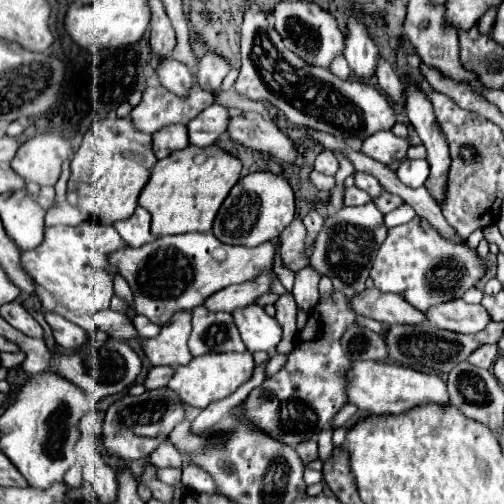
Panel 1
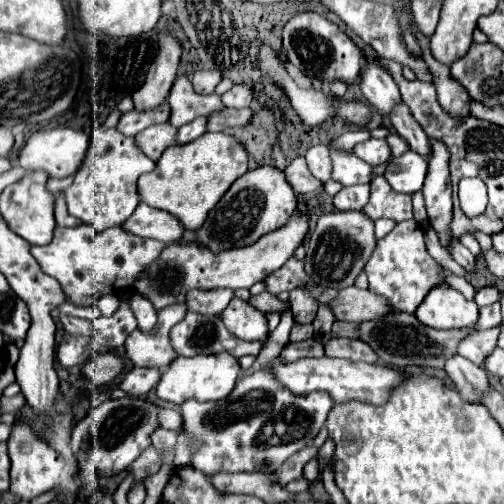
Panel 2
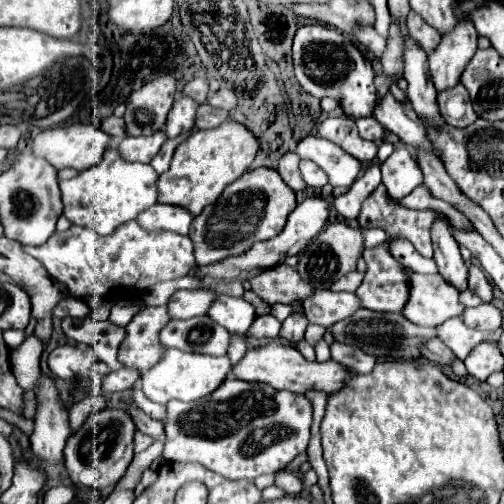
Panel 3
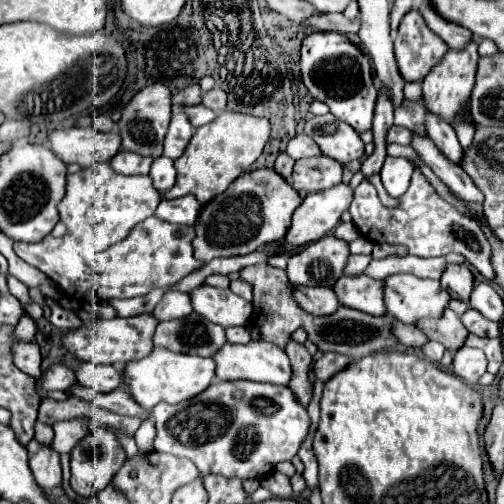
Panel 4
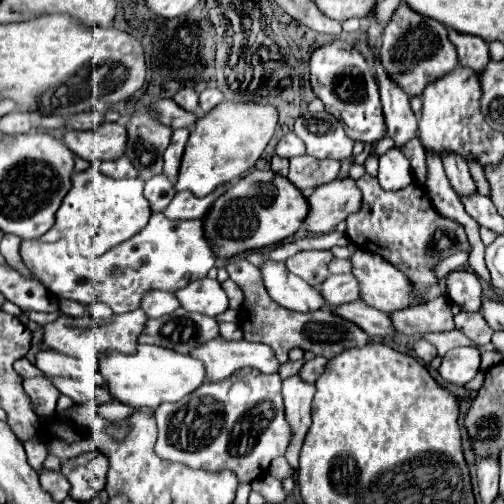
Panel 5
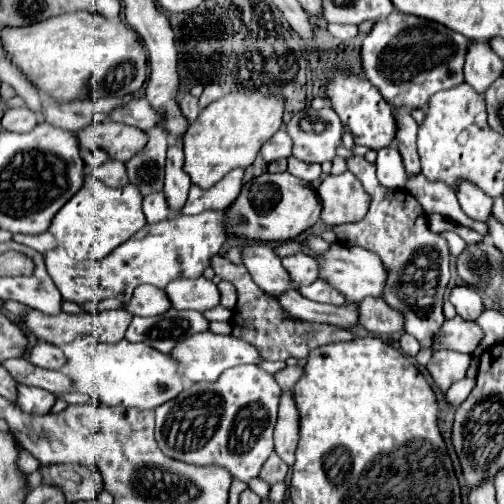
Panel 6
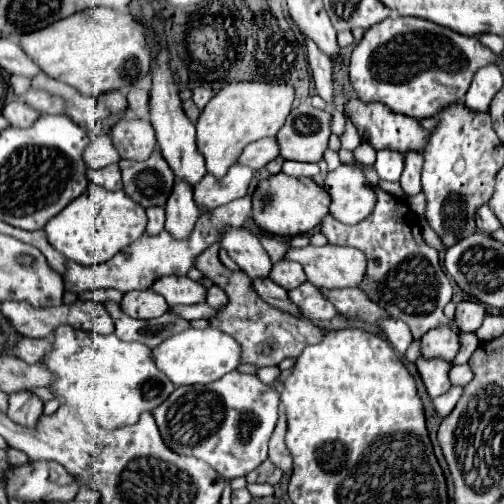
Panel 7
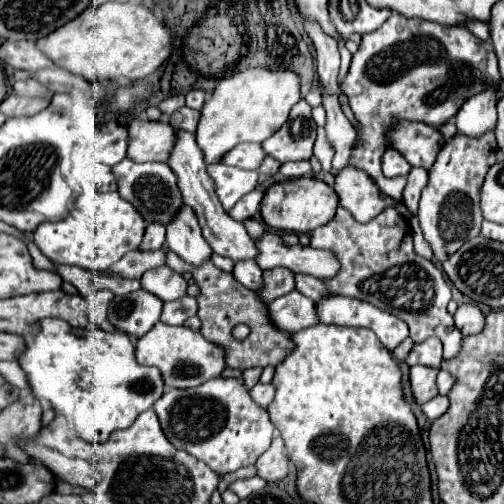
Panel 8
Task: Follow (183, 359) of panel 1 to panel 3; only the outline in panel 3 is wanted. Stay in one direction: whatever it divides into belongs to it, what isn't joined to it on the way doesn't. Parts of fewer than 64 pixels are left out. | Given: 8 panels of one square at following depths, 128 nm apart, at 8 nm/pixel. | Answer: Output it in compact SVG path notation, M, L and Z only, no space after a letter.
M146 306L126 326L126 338L118 348L118 360L132 370L150 370L164 354L158 332L168 322L166 306Z

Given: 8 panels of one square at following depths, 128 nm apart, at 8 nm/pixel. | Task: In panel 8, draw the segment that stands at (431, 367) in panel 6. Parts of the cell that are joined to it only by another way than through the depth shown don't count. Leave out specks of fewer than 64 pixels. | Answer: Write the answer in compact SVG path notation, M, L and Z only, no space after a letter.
M412 366L410 368L410 388L414 394L416 404L426 404L430 398L434 398L438 394L436 390L436 368L428 368L428 366Z

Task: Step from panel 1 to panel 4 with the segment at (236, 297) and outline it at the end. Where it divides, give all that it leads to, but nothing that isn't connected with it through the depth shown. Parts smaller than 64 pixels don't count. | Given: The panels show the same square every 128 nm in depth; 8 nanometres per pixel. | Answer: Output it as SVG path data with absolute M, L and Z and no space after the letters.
M168 290L162 300L156 304L154 308L154 316L156 320L174 320L174 318L182 318L182 316L188 316L192 312L192 304L190 304L190 298L188 294L184 292L178 292L178 290Z

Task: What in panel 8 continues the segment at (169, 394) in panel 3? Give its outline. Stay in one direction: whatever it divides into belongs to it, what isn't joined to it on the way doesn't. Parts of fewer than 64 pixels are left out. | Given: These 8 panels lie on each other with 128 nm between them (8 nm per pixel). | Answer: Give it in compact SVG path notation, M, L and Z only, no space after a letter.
M44 318L34 324L38 332L24 336L24 348L16 354L16 362L24 368L30 394L36 400L46 400L58 416L64 416L70 426L82 426L82 436L88 442L106 442L112 432L130 428L140 412L148 410L164 392L164 382L158 368L140 366L134 358L134 342L120 332L104 332L102 328L72 328L64 320Z

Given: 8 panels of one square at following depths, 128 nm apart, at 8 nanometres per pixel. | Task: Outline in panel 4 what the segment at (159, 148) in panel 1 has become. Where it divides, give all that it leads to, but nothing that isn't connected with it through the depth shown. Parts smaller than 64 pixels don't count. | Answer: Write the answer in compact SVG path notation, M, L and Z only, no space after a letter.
M124 150L110 160L110 166L120 174L148 174L150 164L152 158L142 158L134 152L124 152Z

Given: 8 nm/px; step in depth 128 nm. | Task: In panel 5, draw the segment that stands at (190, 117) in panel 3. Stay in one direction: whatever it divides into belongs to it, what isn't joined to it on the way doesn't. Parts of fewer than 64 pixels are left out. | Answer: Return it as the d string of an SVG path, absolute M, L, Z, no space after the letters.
M178 128L172 134L170 146L164 152L164 174L176 184L178 180L178 170L180 170L180 162L182 162L182 154L184 154L184 146L188 140L190 130L188 128Z

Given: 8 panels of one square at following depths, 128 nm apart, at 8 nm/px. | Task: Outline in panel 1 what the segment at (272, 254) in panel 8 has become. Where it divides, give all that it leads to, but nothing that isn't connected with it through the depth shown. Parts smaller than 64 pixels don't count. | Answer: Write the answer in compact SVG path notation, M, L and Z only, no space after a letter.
M448 300L444 304L436 304L424 312L428 322L432 322L436 328L452 330L452 332L480 332L490 322L488 312L480 304L466 304L460 300Z

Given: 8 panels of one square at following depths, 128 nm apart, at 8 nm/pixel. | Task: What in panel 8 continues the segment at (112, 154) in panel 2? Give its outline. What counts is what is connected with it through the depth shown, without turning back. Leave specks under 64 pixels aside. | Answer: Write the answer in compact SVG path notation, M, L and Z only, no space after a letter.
M106 192L102 194L102 198L96 198L86 206L80 204L80 208L72 210L64 220L40 224L32 234L32 242L54 264L82 266L88 270L108 270L126 252L138 248L144 236L144 228L146 224L132 204L120 198L118 192Z

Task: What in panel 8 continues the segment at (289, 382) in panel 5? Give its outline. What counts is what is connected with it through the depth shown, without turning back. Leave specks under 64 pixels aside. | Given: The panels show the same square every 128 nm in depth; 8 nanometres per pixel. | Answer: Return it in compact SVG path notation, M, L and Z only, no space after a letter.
M276 432L276 436L274 436L274 440L272 440L272 446L256 460L256 470L258 470L258 476L262 478L262 480L266 480L266 482L276 482L276 480L282 480L288 472L290 472L290 466L288 466L288 454L286 454L286 448L284 448L284 442L282 442L282 438L278 436L278 432Z

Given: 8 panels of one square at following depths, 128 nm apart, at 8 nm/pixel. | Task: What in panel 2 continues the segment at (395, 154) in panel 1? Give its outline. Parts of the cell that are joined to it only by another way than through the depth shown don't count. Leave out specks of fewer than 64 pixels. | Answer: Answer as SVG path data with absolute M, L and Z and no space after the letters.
M370 138L362 144L356 144L354 154L372 166L380 166L390 160L390 148L388 148L386 140L376 140L376 138Z

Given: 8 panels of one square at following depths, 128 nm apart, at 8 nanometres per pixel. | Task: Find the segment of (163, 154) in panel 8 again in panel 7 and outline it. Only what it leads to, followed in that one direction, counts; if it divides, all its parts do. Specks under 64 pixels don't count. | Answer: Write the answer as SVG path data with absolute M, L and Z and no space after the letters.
M122 118L108 134L116 144L120 158L148 160L148 156L156 150L154 128L148 120Z

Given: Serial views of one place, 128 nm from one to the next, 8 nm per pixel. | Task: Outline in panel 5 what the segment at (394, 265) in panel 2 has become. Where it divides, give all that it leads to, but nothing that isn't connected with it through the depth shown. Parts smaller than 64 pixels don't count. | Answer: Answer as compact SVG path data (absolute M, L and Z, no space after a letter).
M352 274L342 276L328 276L324 284L320 284L320 294L324 294L324 300L332 306L346 304L352 300L358 300L358 282Z

